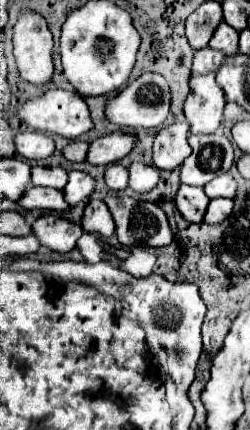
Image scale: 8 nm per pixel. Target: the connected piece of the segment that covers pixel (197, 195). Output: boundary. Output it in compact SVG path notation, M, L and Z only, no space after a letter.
M182 184L176 194L176 208L192 224L200 224L204 220L204 212L208 208L208 202L210 202L210 198L198 186Z

